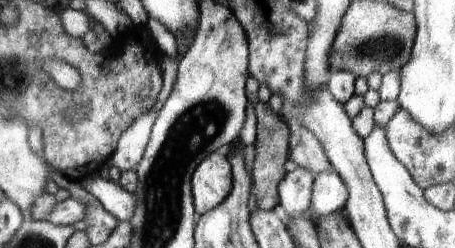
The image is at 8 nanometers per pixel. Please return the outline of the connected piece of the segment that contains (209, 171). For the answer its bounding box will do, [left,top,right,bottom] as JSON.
[191,152,233,214]

